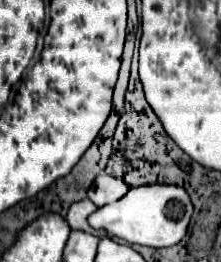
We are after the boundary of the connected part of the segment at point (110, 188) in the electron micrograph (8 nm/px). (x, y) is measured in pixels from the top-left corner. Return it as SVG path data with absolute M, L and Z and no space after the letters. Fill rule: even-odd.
M100 173L94 181L94 185L88 191L90 201L94 201L98 207L104 207L108 203L118 201L120 197L126 195L126 191L130 189L130 185L126 185L122 179L116 179L112 175Z

